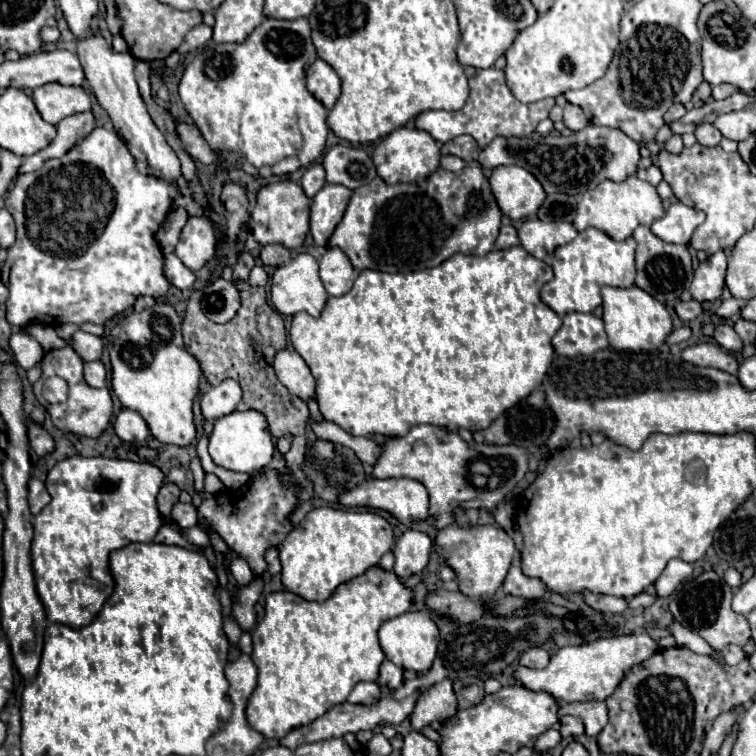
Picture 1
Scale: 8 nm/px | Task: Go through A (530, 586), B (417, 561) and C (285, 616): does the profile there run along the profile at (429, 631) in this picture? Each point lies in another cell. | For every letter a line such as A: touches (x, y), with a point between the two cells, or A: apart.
A: apart
B: apart
C: touches (379, 628)

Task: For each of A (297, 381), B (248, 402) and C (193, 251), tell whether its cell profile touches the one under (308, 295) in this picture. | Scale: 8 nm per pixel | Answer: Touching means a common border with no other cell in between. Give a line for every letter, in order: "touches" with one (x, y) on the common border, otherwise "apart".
A: apart
B: touches (271, 303)
C: apart

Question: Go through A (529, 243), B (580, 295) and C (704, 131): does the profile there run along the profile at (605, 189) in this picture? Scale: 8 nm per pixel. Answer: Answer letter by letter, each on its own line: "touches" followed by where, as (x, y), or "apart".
A: touches (574, 226)
B: touches (605, 234)
C: apart

